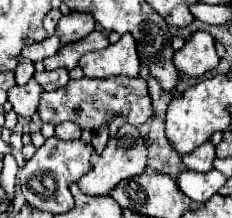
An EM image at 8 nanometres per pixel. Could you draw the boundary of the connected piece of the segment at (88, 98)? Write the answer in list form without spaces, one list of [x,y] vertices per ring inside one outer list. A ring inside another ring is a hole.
[[[82,77],[78,81],[70,79],[66,87],[56,91],[42,93],[38,115],[44,123],[58,125],[62,121],[74,121],[82,129],[96,131],[102,123],[108,123],[114,113],[122,113],[128,117],[128,123],[140,127],[144,121],[152,117],[152,105],[146,89],[146,81],[140,77],[112,77],[112,79],[88,79]]]

